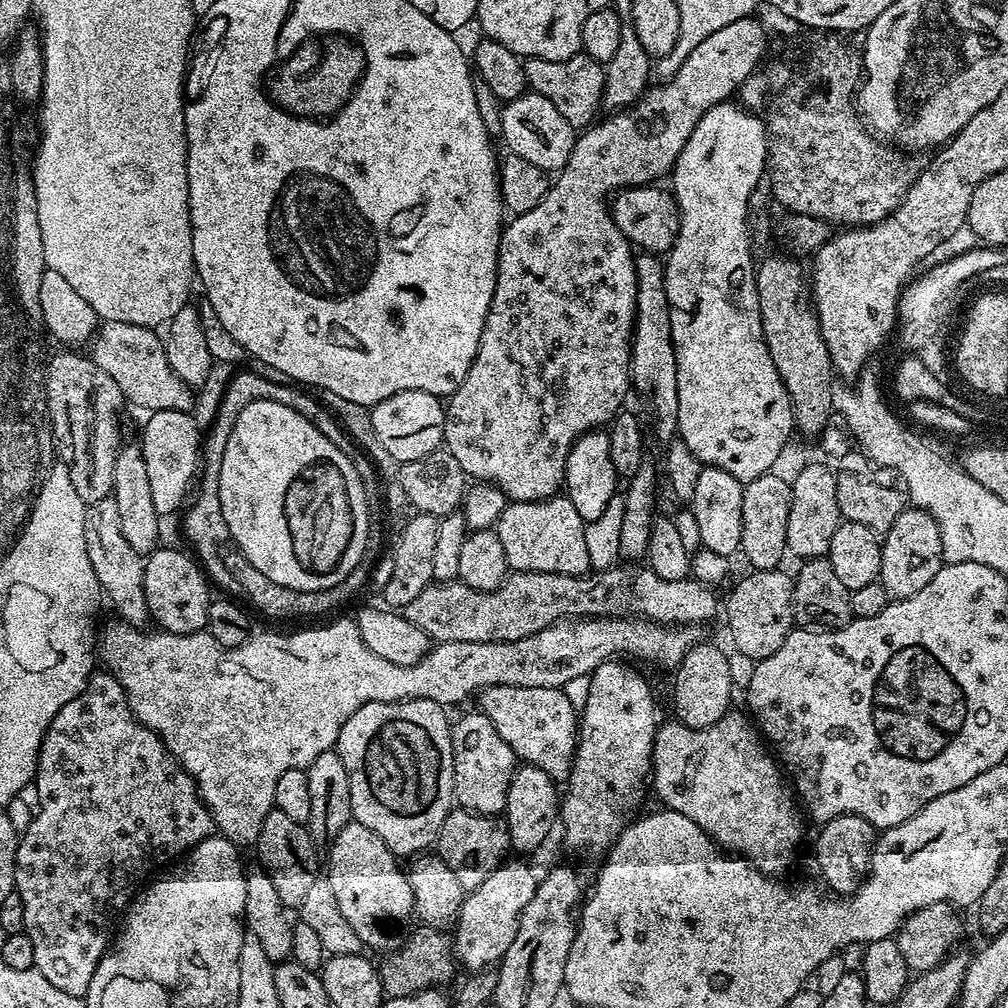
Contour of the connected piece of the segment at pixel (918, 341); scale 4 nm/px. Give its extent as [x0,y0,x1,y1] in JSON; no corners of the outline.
[898,246,1000,374]

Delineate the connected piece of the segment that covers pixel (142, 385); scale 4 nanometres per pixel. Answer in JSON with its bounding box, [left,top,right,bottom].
[90,321,193,414]

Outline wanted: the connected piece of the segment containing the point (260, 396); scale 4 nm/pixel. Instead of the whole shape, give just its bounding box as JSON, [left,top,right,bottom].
[182,372,382,544]

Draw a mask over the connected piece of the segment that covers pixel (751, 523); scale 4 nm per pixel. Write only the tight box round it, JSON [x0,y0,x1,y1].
[740,471,792,570]

